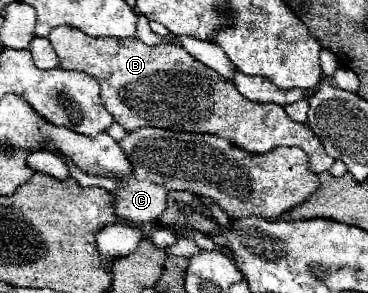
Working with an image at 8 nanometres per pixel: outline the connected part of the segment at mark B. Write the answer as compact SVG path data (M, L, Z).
M72 26L54 28L48 36L52 42L60 66L64 70L84 72L100 82L100 96L106 110L124 130L136 130L142 126L178 130L178 132L198 132L198 134L216 134L228 140L232 146L248 154L266 154L278 146L300 146L308 156L308 168L314 174L328 172L334 158L330 158L320 144L320 138L308 128L308 124L294 122L286 116L284 108L278 104L258 104L240 96L232 82L224 82L222 76L216 76L210 68L196 62L180 44L156 44L148 46L138 38L92 38Z

